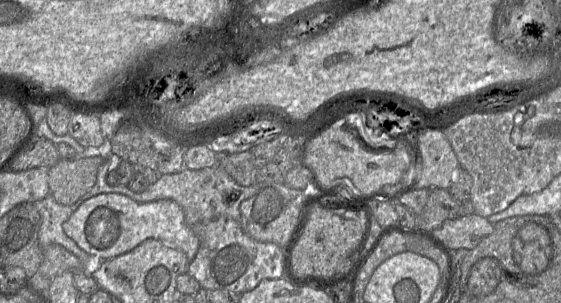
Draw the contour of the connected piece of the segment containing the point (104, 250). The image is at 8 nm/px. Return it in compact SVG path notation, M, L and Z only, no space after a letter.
M98 194L84 201L62 226L81 250L102 260L129 252L147 239L156 239L182 250L189 265L199 248L199 236L186 224L182 208L169 199L137 202L123 194Z

